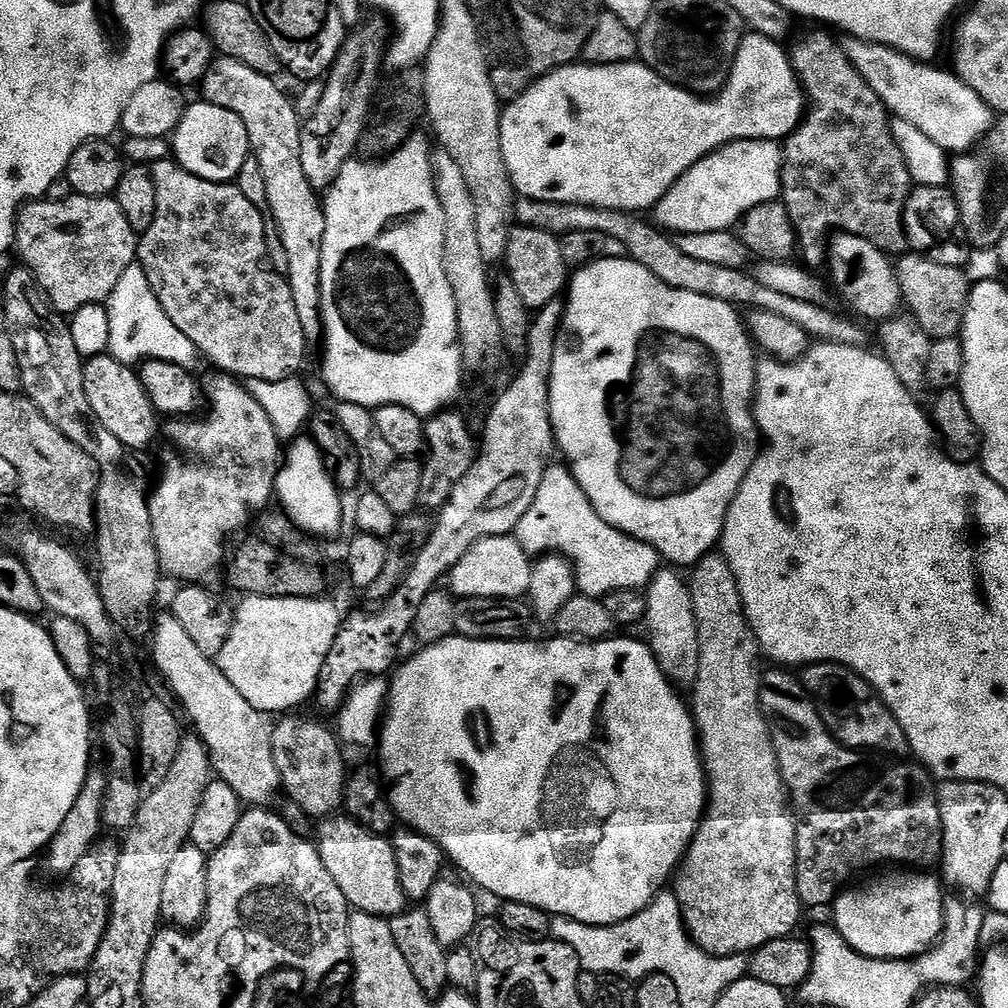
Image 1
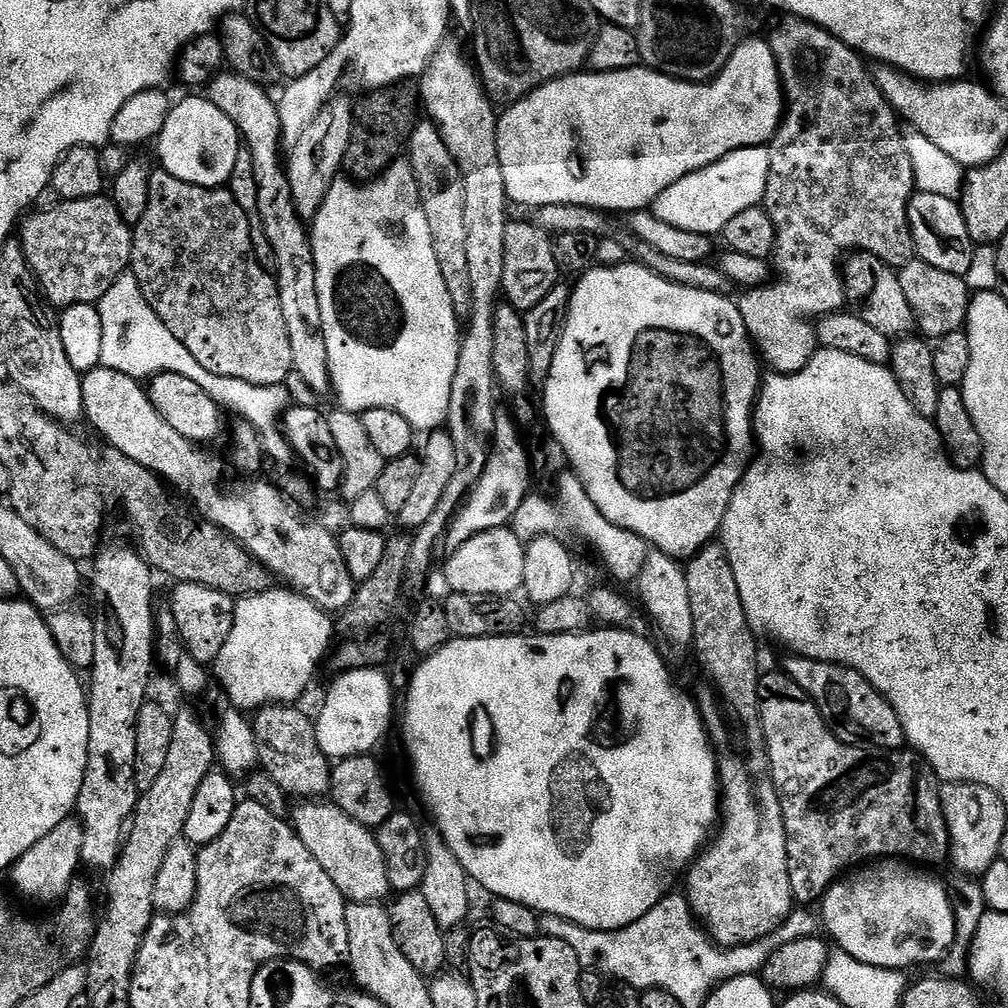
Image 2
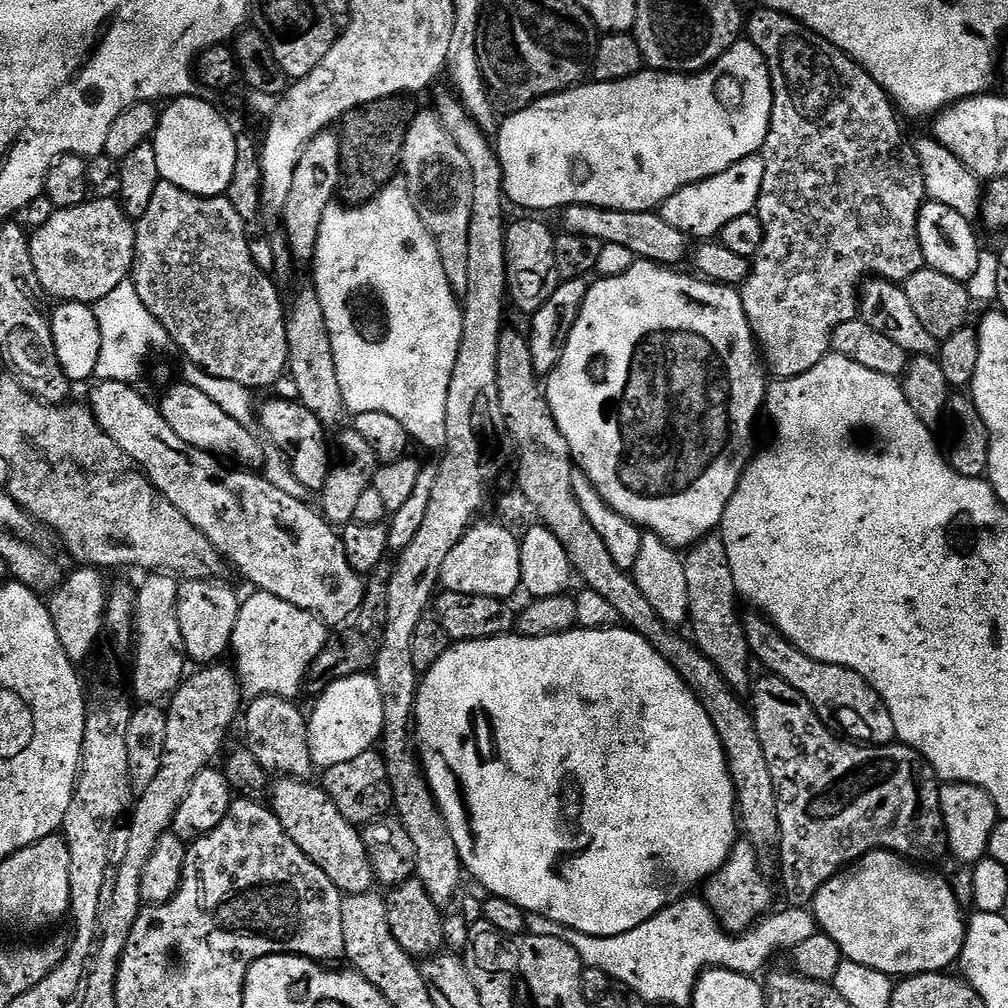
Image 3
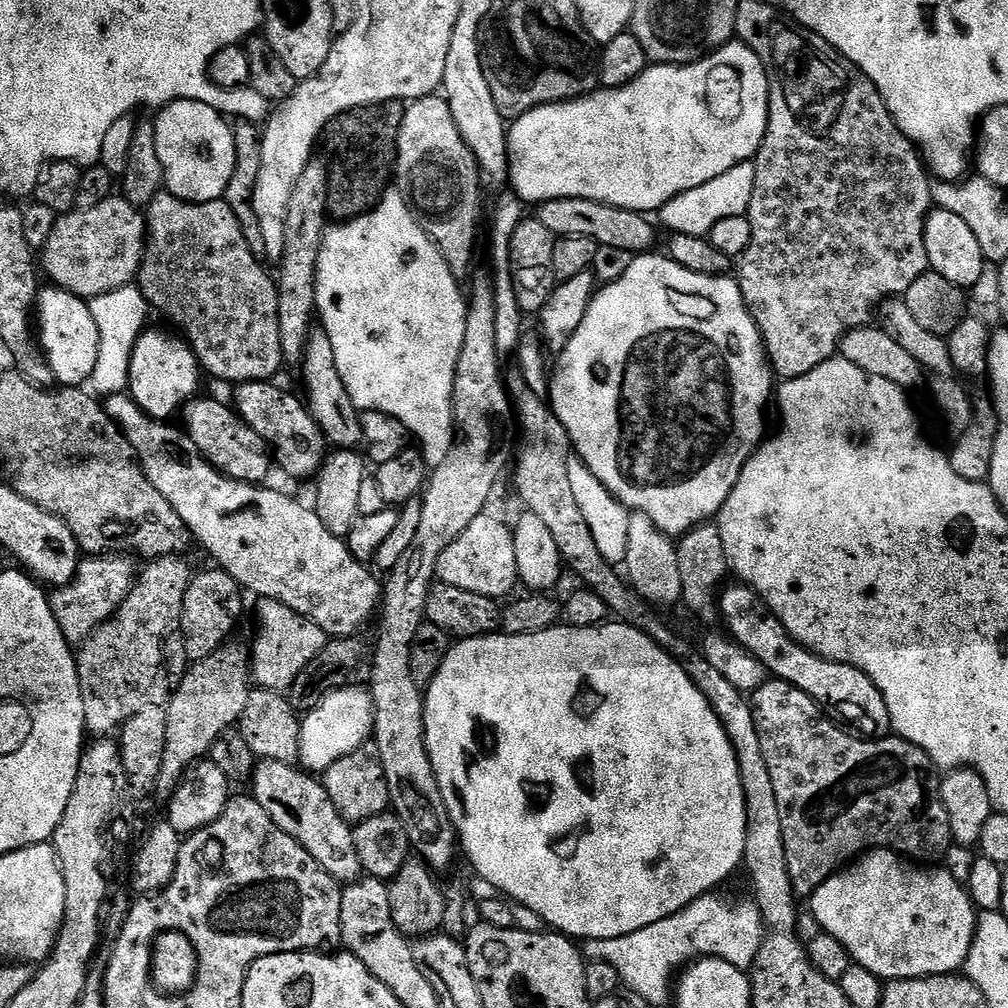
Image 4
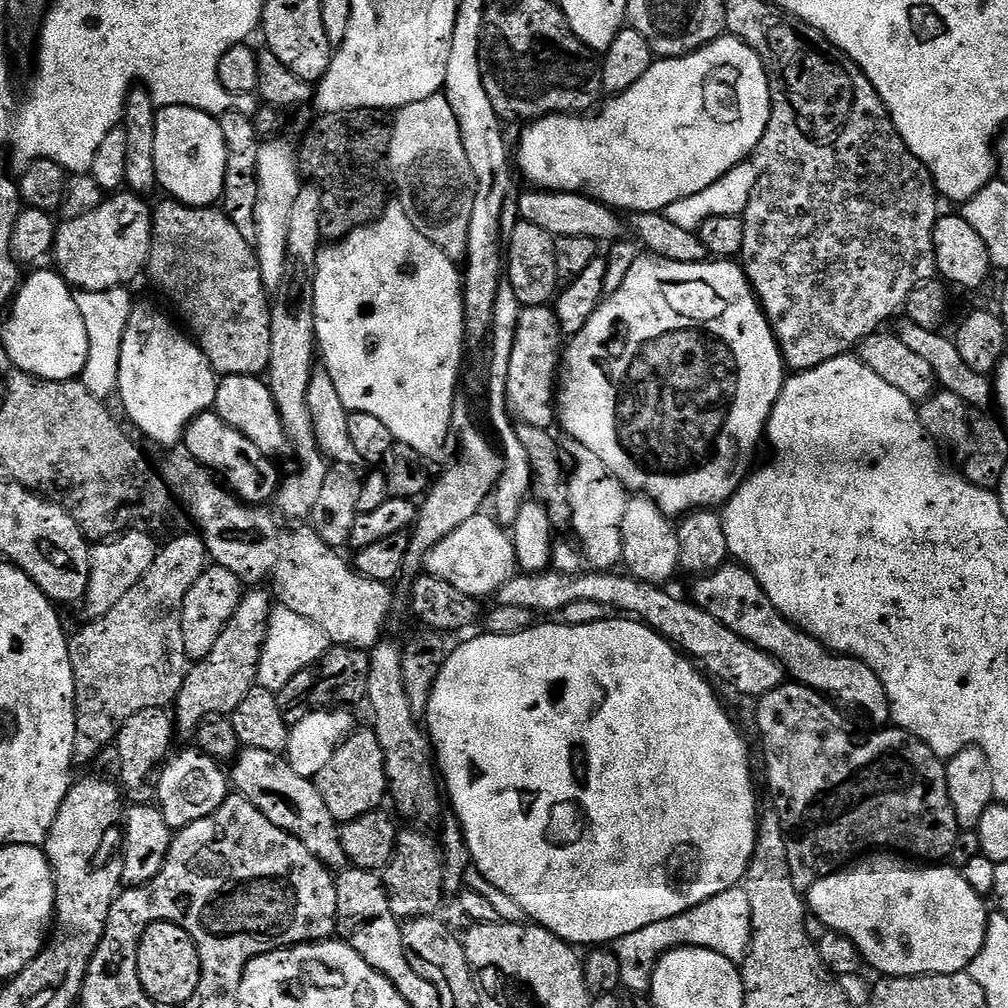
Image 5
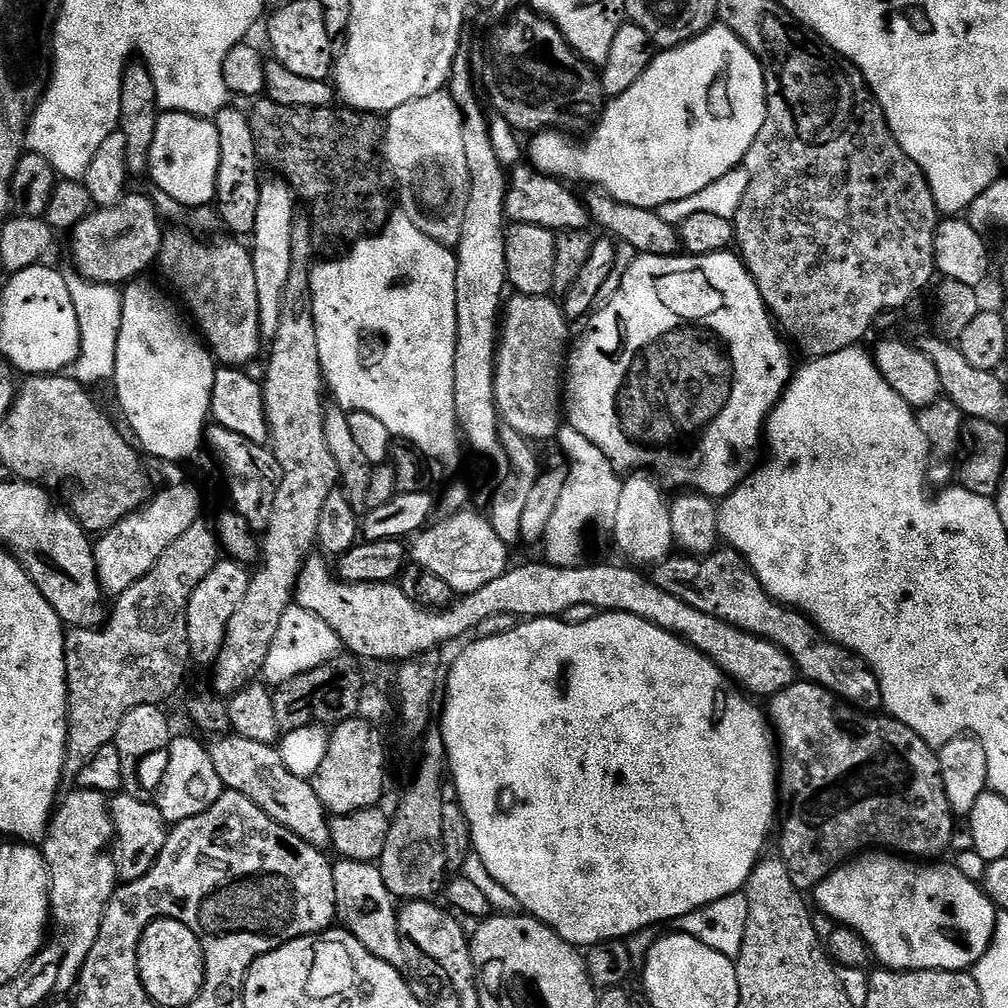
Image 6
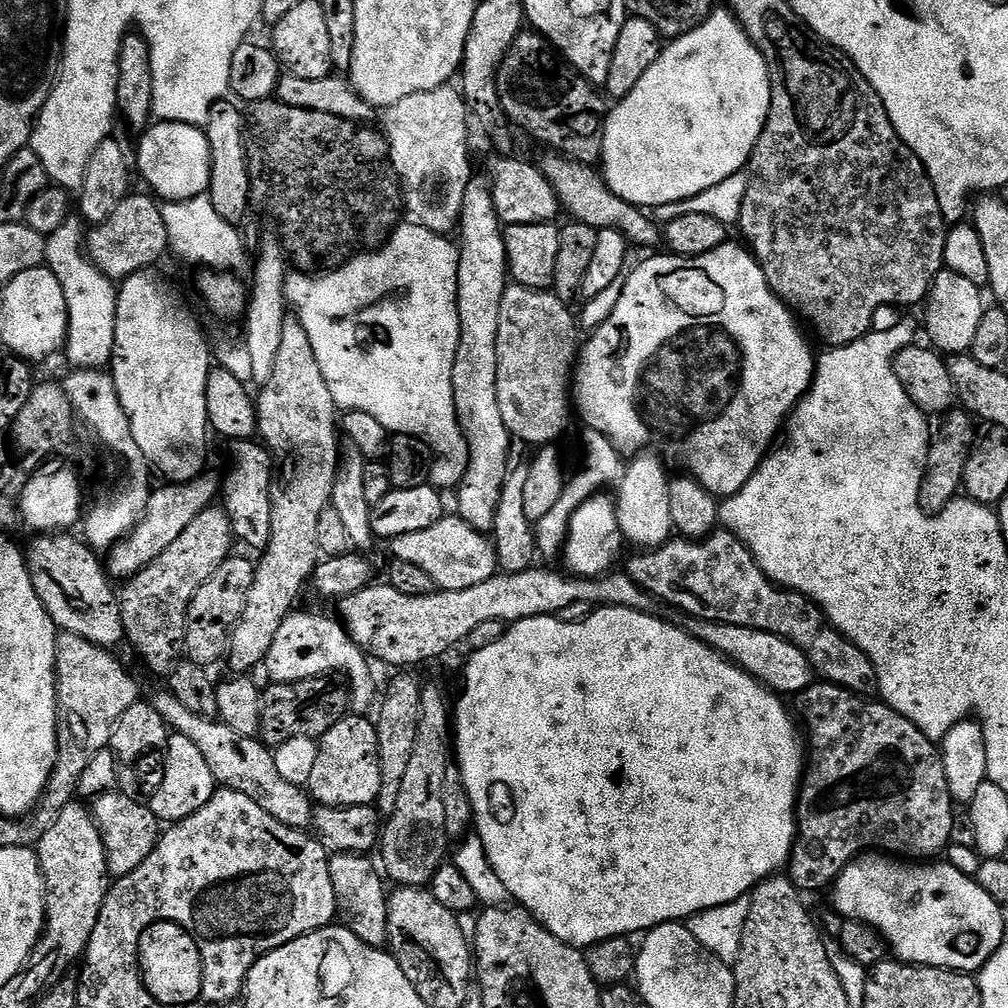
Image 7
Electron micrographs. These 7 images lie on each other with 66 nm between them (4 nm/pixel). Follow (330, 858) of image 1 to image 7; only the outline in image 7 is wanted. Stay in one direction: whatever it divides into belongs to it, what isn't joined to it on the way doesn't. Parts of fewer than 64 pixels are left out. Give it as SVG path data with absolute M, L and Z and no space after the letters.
M161 690L156 697L151 697L150 703L175 735L190 738L190 742L198 746L198 751L202 758L206 758L206 766L210 766L210 774L214 774L217 785L238 794L246 794L246 798L254 798L254 802L258 802L258 806L262 806L262 810L266 810L270 818L286 826L304 830L311 825L313 801L303 787L291 785L278 774L269 745L255 736L234 734L230 726L194 714L194 710L182 706L182 702L178 702L178 698L174 698L167 690Z

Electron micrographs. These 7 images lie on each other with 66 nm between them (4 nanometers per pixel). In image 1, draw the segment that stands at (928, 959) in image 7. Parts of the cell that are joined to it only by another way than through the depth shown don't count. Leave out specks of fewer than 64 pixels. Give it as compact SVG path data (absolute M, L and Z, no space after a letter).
M920 870L893 872L896 872L893 876L872 880L861 888L841 891L831 905L830 920L858 954L879 960L913 960L940 941L946 892L940 889L941 881L936 881L932 874Z

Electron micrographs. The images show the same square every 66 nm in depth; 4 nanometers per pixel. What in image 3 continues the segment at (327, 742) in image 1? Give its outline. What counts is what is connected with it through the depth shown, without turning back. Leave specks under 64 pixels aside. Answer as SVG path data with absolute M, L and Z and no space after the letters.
M257 696L252 704L243 709L244 736L246 746L258 758L261 766L269 772L275 773L275 768L288 778L308 778L314 772L314 765L310 756L310 744L307 741L309 717L291 699L283 696Z

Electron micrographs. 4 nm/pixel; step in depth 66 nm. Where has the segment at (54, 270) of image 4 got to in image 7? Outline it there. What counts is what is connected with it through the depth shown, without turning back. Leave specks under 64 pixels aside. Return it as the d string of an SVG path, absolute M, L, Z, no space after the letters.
M129 194L106 218L106 222L95 225L86 236L86 255L96 269L106 274L113 282L122 282L136 272L143 272L156 263L170 248L170 237L166 222L162 222L160 204L151 195Z

